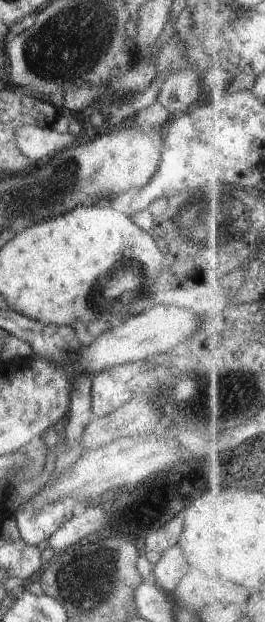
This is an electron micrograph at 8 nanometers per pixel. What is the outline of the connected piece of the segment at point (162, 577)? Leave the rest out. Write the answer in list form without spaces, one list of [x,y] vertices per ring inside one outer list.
[[[177,542],[173,548],[168,548],[159,555],[151,572],[151,578],[155,580],[151,581],[167,595],[167,592],[171,592],[177,586],[179,578],[185,572],[187,572],[187,563],[182,552],[179,552],[179,542]]]

